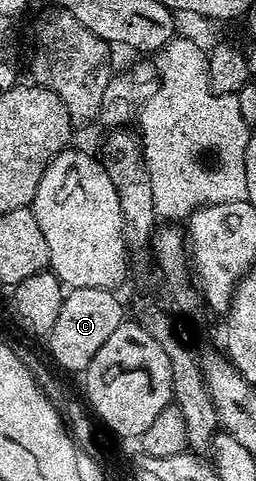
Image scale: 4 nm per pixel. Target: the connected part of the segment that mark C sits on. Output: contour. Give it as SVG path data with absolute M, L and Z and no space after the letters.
M102 288L69 289L64 296L62 312L58 312L58 320L54 320L54 328L46 336L48 350L52 358L64 370L82 372L94 360L98 348L110 340L114 328L125 321L124 306L116 299L111 290Z

